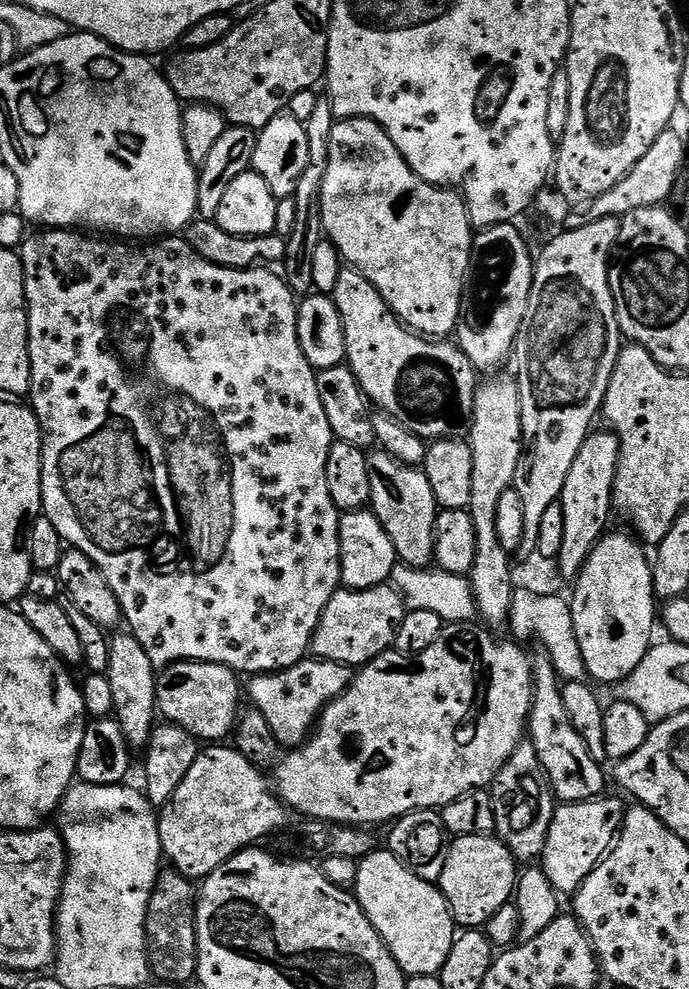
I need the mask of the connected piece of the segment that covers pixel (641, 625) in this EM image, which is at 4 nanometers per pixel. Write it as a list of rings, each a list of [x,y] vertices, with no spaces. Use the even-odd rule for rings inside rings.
[[[612,532],[600,537],[592,547],[592,552],[584,559],[582,570],[576,575],[570,603],[572,614],[570,623],[578,638],[578,646],[582,650],[584,671],[597,685],[616,684],[628,679],[634,670],[638,670],[638,662],[646,658],[648,649],[654,643],[652,627],[658,624],[658,597],[652,585],[652,565],[649,557],[644,557],[645,549],[635,535],[627,536],[624,532]]]

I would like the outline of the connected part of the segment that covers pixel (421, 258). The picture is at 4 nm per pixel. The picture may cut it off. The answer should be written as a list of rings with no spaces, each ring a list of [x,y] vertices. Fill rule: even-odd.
[[[367,118],[337,119],[330,134],[328,161],[320,187],[320,227],[323,235],[331,240],[332,245],[339,250],[341,261],[345,265],[355,268],[376,287],[378,294],[382,294],[382,298],[388,303],[388,309],[398,317],[404,327],[411,328],[413,332],[425,338],[448,338],[455,333],[456,323],[460,317],[460,299],[464,289],[464,275],[468,272],[468,263],[472,253],[474,229],[471,220],[468,219],[468,205],[465,204],[463,195],[457,194],[447,187],[437,186],[435,183],[433,183],[434,185],[427,184],[424,180],[427,179],[421,173],[415,172],[402,158],[402,154],[398,154],[394,142],[390,142],[390,138],[386,134],[386,130],[382,130],[382,126],[378,126]]]

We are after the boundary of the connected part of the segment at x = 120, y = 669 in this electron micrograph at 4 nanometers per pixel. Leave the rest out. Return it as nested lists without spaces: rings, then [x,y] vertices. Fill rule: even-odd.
[[[117,631],[115,633],[117,636],[113,635],[108,642],[110,662],[106,675],[114,693],[114,718],[122,726],[122,734],[126,734],[129,748],[144,750],[148,747],[148,740],[152,737],[152,729],[158,720],[156,707],[158,670],[150,662],[146,650],[142,650],[142,642],[138,642],[138,638],[134,638],[131,632],[120,631]]]

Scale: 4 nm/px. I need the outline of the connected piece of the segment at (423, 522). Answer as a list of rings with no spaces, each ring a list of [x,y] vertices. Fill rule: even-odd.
[[[379,450],[367,453],[370,470],[370,510],[382,522],[382,530],[390,534],[394,542],[396,559],[411,568],[426,568],[433,563],[436,554],[436,517],[438,505],[434,490],[420,468],[406,468],[390,454]]]

